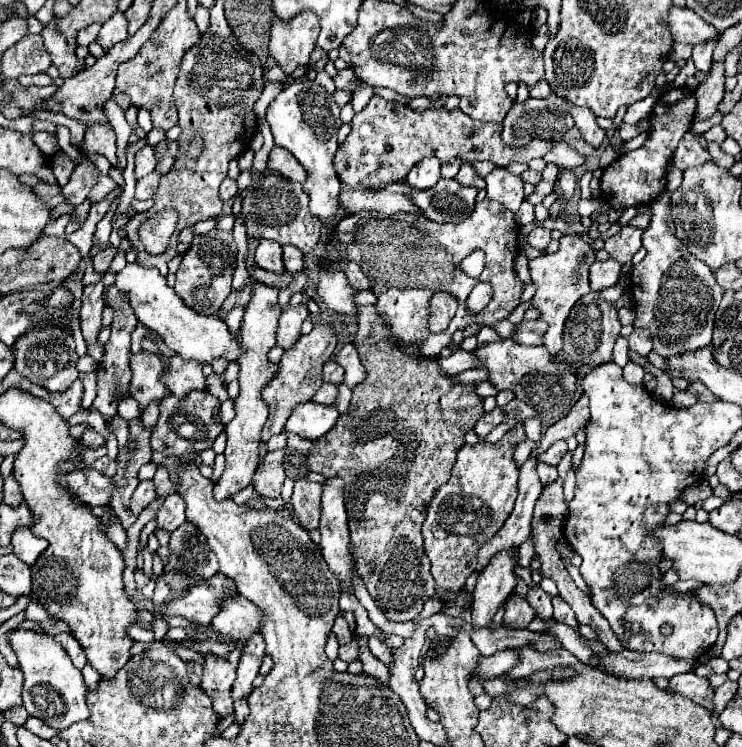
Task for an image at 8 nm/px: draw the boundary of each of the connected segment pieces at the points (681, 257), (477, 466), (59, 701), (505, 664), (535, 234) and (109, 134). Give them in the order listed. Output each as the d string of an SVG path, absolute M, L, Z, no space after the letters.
M664 191L664 195L650 205L650 209L654 217L650 227L642 233L642 247L648 253L638 265L634 265L630 277L636 311L634 327L648 329L652 333L654 351L664 359L670 359L676 353L710 347L714 313L724 289L716 283L714 273L704 263L694 259L686 245L676 239L670 215L670 193Z
M516 423L498 443L478 441L476 445L464 445L458 451L450 481L444 487L438 487L436 495L432 497L422 535L424 551L432 563L436 597L448 599L450 593L464 587L466 577L476 567L478 549L496 535L496 531L512 513L518 483L514 449L524 439L524 425Z
M12 631L12 649L18 655L18 663L24 671L24 707L32 717L42 719L54 731L64 731L72 723L86 721L90 711L86 705L86 685L82 673L72 665L66 651L50 637L32 631Z
M508 649L506 651L498 651L492 657L480 657L476 677L470 679L468 689L472 691L474 697L478 697L484 692L482 686L484 679L494 677L494 675L502 675L504 671L510 671L516 663L518 663L518 655L514 651L508 651Z
M534 227L532 233L528 235L528 243L530 243L532 247L540 249L542 253L546 253L544 249L546 249L546 245L550 243L550 231L544 229L544 227Z
M108 123L88 125L84 141L82 141L82 149L100 153L100 155L108 157L108 161L112 165L116 165L116 137L114 137L112 125L108 125Z

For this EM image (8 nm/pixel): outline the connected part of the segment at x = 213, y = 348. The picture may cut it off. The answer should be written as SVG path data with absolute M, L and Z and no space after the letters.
M128 263L118 275L114 283L122 293L128 295L130 305L136 313L136 319L154 331L166 347L176 351L182 359L192 359L200 365L210 365L216 357L224 357L226 361L236 361L242 354L242 350L236 345L236 339L232 337L230 329L216 321L216 317L204 317L196 311L192 311L180 297L174 293L172 287L166 285L166 279L156 273L156 269L140 267L138 263Z

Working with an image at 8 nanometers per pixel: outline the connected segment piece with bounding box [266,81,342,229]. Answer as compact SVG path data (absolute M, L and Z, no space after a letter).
M300 81L282 89L280 95L268 105L266 119L270 123L274 143L278 147L288 149L296 161L306 169L308 179L304 181L304 191L310 197L312 215L332 229L336 221L340 221L340 181L334 169L334 155L338 149L336 135L342 125L340 107L334 103L334 97L326 93L316 81Z

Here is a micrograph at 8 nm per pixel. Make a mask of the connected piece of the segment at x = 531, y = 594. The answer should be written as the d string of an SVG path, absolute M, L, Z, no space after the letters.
M534 587L528 591L528 603L532 603L532 609L536 611L538 619L550 621L552 619L552 603L550 603L550 595L544 593L540 587Z

